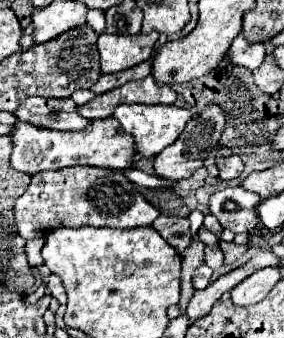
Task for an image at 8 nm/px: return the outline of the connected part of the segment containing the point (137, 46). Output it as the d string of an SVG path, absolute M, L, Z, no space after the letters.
M152 31L150 35L108 35L102 33L98 37L98 51L100 51L100 67L102 73L118 73L132 65L146 61L152 55L152 47L158 39L158 33Z

